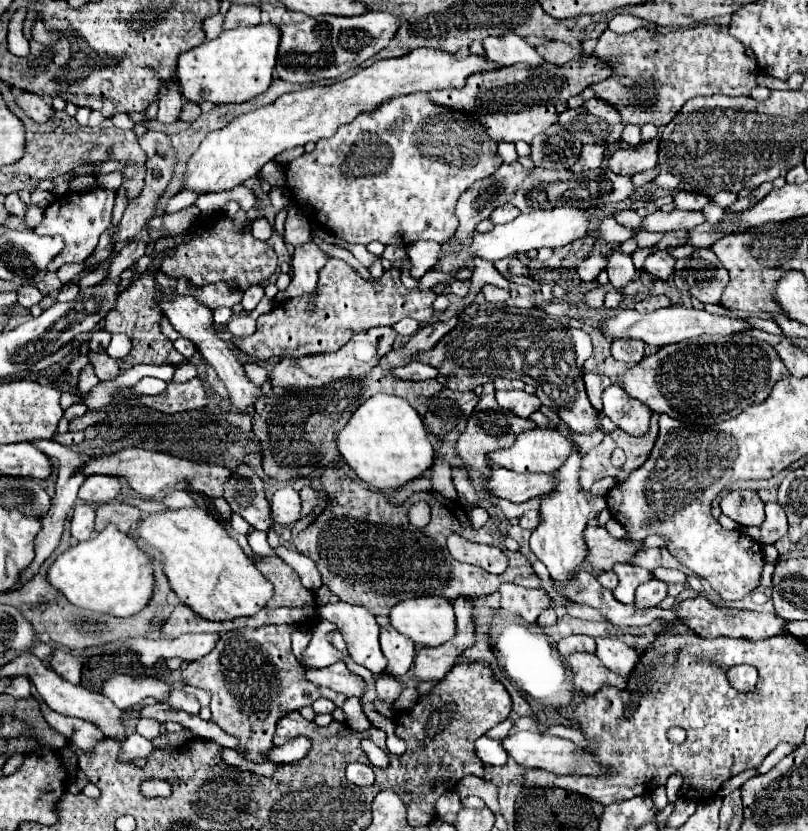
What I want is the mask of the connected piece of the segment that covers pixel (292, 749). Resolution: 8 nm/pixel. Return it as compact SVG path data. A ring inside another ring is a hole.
M298 736L290 742L286 742L284 746L276 746L272 748L272 754L268 756L268 760L272 762L298 762L302 760L310 750L310 740L304 736Z

